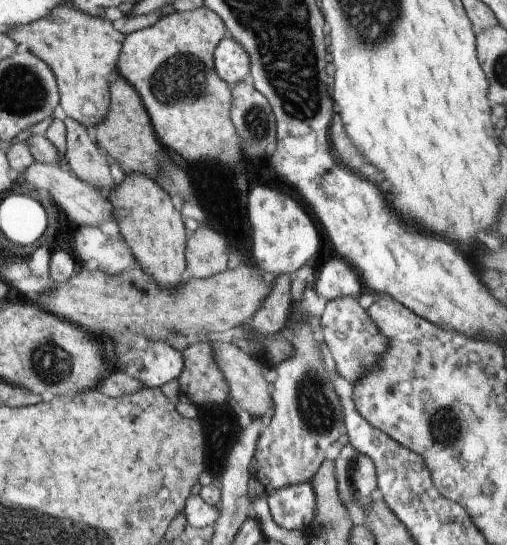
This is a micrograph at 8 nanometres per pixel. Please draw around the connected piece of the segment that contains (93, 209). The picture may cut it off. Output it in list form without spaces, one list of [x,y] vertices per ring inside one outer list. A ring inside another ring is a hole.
[[[33,161],[22,174],[22,182],[32,184],[37,189],[46,190],[52,194],[52,200],[59,209],[66,212],[72,225],[80,231],[81,229],[92,229],[104,226],[105,222],[116,221],[114,206],[110,204],[106,191],[99,190],[95,186],[76,178],[69,168],[61,169],[50,163],[38,163]]]

